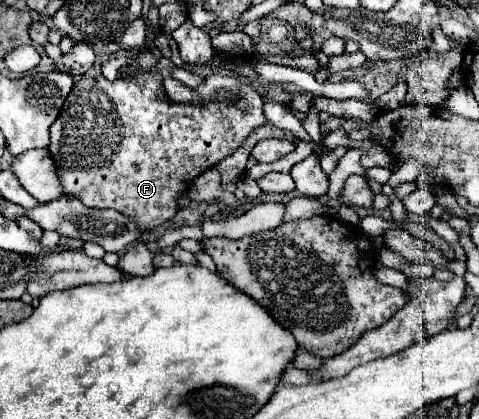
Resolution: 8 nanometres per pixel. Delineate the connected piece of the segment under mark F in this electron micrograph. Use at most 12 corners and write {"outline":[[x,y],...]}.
{"outline":[[83,77],[51,125],[63,195],[153,229],[265,113]]}

